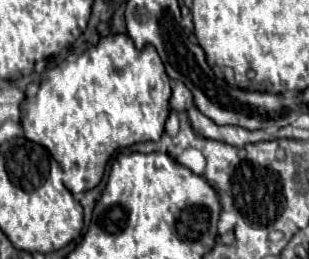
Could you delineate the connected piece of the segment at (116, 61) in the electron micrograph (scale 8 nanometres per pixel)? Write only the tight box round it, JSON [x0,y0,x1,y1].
[23,34,171,192]

